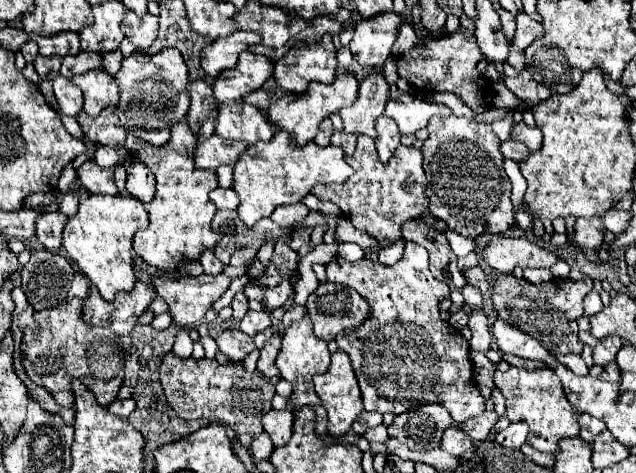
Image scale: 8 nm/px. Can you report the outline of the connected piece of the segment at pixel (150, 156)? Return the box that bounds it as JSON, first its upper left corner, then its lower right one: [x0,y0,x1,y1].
[78,107,220,271]

